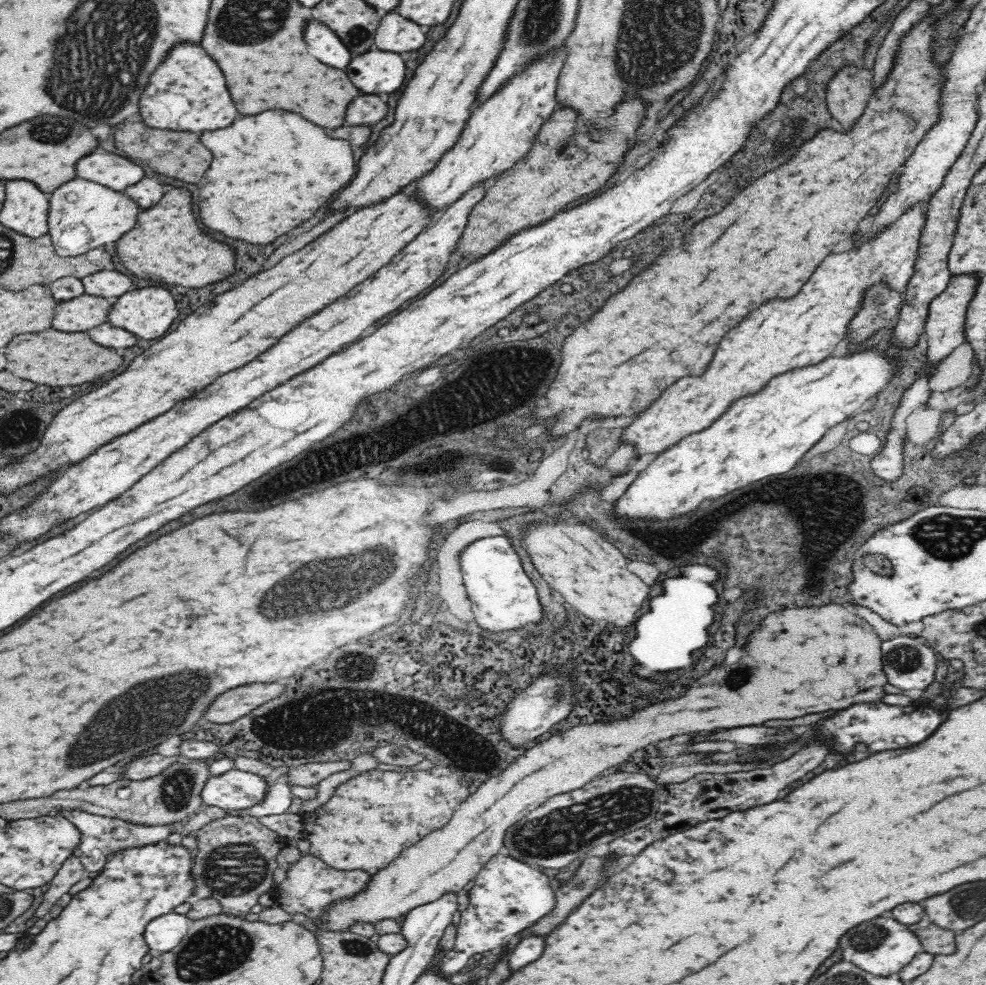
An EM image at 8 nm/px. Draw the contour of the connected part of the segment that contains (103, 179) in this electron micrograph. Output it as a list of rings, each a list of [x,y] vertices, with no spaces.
[[[98,147],[88,158],[82,158],[76,168],[80,178],[98,182],[116,192],[124,192],[128,186],[144,178],[144,172],[138,164],[128,162],[126,158],[120,158],[101,147]]]

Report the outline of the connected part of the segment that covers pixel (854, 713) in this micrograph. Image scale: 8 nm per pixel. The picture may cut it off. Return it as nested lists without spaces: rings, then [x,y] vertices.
[[[882,701],[856,703],[838,714],[826,719],[821,726],[820,732],[816,735],[834,736],[834,750],[838,752],[852,752],[852,746],[856,742],[866,742],[870,746],[870,752],[882,752],[892,748],[906,748],[914,746],[922,740],[926,740],[942,722],[940,714],[930,710],[931,706],[925,703],[914,702],[911,705],[898,707],[889,706]]]

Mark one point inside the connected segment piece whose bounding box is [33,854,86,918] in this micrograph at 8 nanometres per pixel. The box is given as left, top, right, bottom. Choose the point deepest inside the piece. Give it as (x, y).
(71, 871)

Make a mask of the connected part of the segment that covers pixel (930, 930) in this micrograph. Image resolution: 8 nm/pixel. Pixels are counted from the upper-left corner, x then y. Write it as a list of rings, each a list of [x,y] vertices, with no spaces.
[[[922,920],[918,924],[910,924],[908,930],[916,934],[923,952],[930,954],[952,954],[954,950],[954,934],[950,930],[940,930],[936,925],[932,926],[928,920]]]

